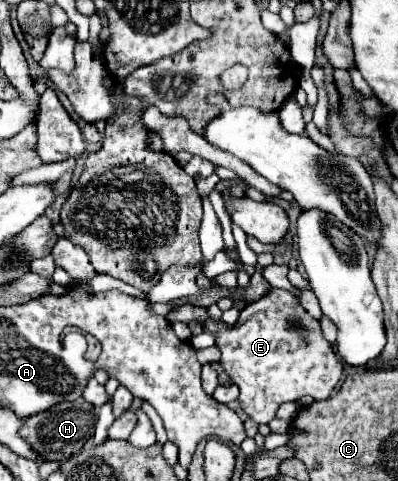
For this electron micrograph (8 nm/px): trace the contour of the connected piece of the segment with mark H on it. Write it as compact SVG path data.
M78 398L74 402L62 402L46 412L26 418L22 424L22 436L44 460L64 460L78 452L90 440L90 436L94 434L96 418L98 410L84 398Z

